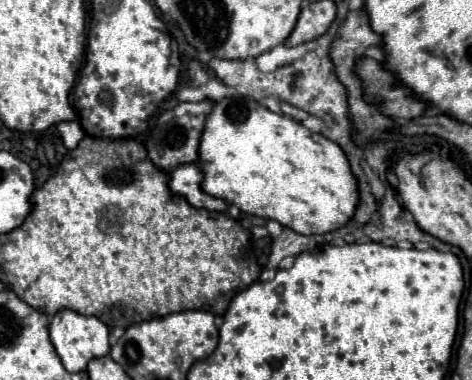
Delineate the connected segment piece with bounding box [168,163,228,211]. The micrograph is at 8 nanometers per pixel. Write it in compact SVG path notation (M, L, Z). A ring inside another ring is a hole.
M196 163L180 165L174 171L170 171L168 177L170 177L168 187L172 187L172 191L176 191L176 195L184 195L184 199L188 203L192 203L192 207L204 207L208 211L226 211L228 209L226 201L210 197L200 189L202 171Z

